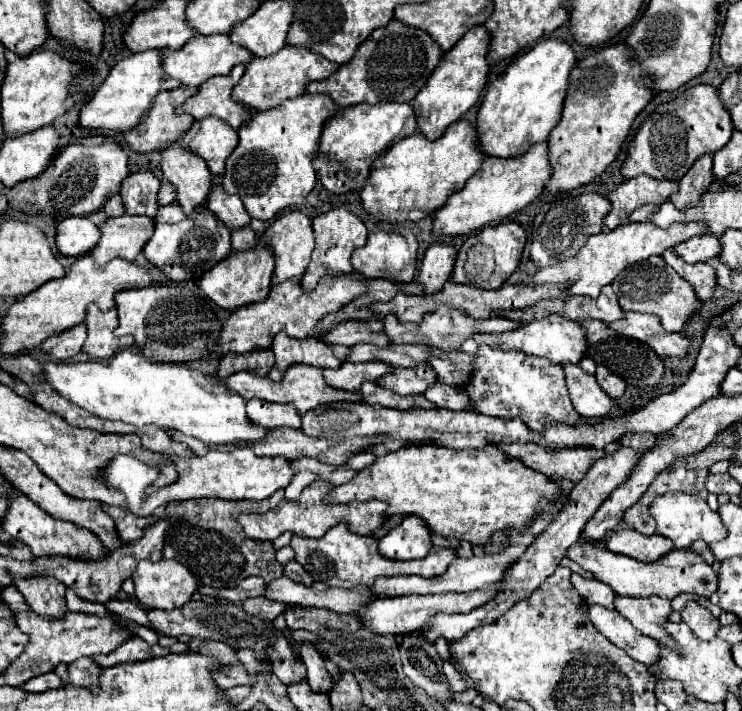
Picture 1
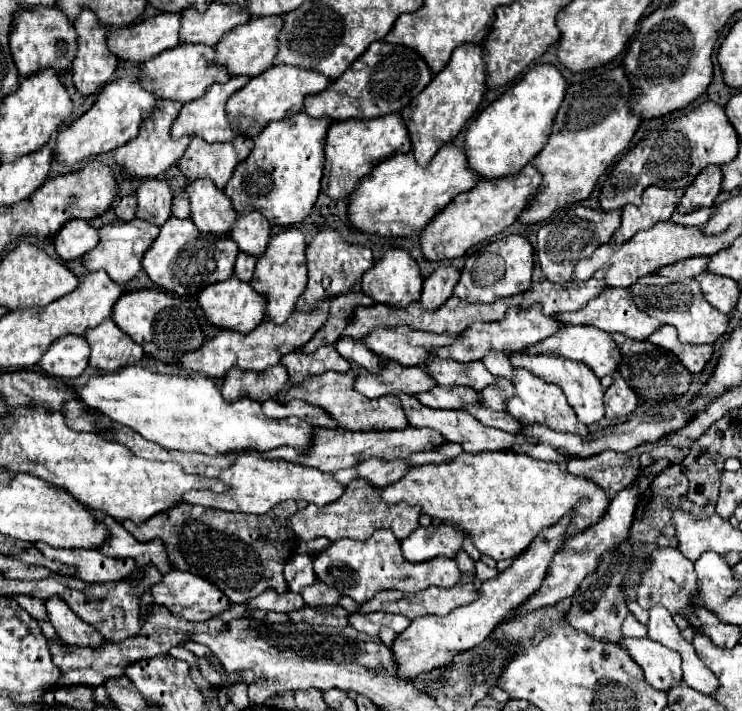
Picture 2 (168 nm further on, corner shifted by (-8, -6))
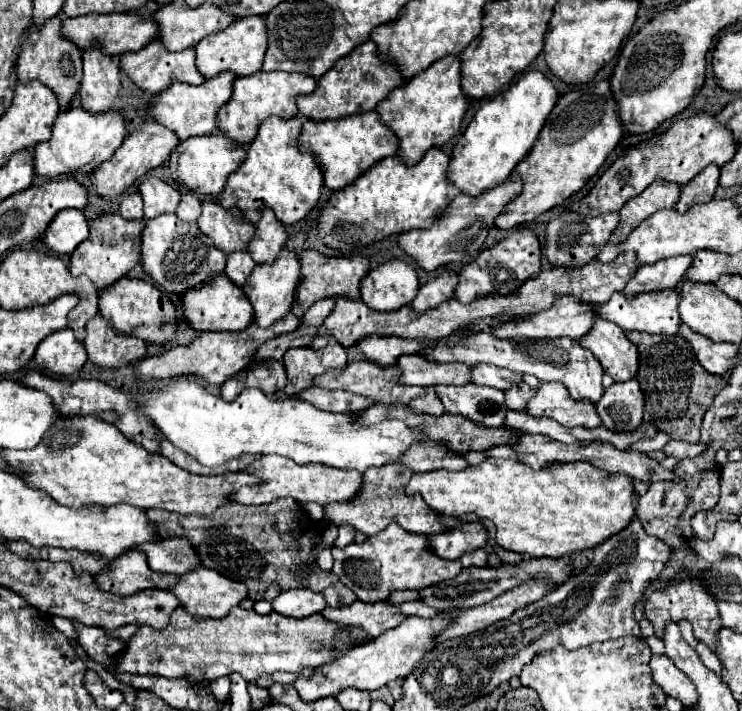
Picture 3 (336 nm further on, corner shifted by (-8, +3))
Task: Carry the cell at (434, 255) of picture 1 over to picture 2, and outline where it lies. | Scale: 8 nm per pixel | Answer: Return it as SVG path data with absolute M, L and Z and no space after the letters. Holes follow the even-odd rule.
M452 265L438 267L424 281L420 305L426 311L436 311L440 305L444 305L444 301L448 301L448 297L452 297L452 291L454 291L454 285L458 283L458 279L460 279L460 271L454 269Z

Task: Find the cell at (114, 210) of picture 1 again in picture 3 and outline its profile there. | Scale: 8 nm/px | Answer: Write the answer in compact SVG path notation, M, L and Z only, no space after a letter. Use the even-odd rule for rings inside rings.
M138 192L122 196L122 200L120 200L120 214L124 218L134 218L134 220L142 220L144 218L144 214L142 214L142 198L140 198Z

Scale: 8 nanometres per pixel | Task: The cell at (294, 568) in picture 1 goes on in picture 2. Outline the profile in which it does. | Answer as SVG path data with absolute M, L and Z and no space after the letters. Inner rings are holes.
M318 581L318 583L310 585L310 587L304 587L300 591L300 595L304 597L304 601L310 607L334 607L342 599L342 593L340 591L336 591L334 587L328 587L322 581Z

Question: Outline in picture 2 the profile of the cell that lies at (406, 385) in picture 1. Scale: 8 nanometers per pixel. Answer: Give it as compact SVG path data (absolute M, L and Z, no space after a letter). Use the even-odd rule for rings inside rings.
M432 387L416 395L422 405L430 409L464 409L466 405L480 405L480 393L468 387Z

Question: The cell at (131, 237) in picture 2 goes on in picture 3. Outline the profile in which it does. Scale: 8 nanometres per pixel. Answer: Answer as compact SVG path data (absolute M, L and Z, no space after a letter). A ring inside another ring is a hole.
M118 212L102 214L90 220L90 238L84 240L70 260L70 272L74 276L88 276L98 288L110 286L112 282L126 276L140 260L140 238L144 230L144 220L126 220Z

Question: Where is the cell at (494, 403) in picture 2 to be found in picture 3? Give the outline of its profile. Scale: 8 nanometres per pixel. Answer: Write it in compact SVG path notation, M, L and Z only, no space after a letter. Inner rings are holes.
M516 384L508 390L504 390L506 394L506 406L510 410L524 410L524 406L528 404L528 398L532 398L534 390L528 384Z

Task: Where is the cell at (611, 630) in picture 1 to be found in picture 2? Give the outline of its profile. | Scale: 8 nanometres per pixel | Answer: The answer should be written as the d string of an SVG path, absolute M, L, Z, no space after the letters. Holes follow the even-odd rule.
M644 637L644 639L622 639L620 645L630 651L632 659L642 667L646 681L658 691L670 691L682 681L680 655L676 651Z

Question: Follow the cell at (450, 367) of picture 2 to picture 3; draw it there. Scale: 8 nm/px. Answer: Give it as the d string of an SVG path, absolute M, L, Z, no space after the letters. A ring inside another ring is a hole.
M476 364L470 370L470 376L474 384L486 384L498 390L506 390L508 386L522 382L522 374L516 374L512 370L504 370L492 364Z

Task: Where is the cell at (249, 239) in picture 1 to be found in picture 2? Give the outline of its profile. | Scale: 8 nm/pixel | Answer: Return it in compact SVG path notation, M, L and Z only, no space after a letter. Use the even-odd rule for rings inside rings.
M238 253L238 259L236 259L236 265L234 265L234 277L240 279L240 281L250 281L252 279L252 273L254 273L254 267L256 267L256 259L252 255L246 255L246 253Z

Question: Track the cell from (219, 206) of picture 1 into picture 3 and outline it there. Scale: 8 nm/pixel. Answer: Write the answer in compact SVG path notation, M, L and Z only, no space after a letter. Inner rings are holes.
M264 210L260 220L256 222L256 232L248 242L248 254L254 262L272 262L280 252L280 246L286 244L286 232L280 220L272 214L272 210Z

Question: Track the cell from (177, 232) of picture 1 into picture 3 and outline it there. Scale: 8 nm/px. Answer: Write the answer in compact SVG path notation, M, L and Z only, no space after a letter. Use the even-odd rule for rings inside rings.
M162 214L146 222L142 230L142 266L152 280L166 292L184 294L212 276L218 276L226 266L228 254L212 244L212 240L198 230L196 224L182 222L176 214Z

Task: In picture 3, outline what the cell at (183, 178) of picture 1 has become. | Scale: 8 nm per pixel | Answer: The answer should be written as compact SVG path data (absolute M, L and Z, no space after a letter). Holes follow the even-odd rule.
M206 194L202 202L202 214L198 218L198 228L208 234L216 246L230 254L236 250L246 250L254 224L240 218L240 210L226 210L214 196Z

